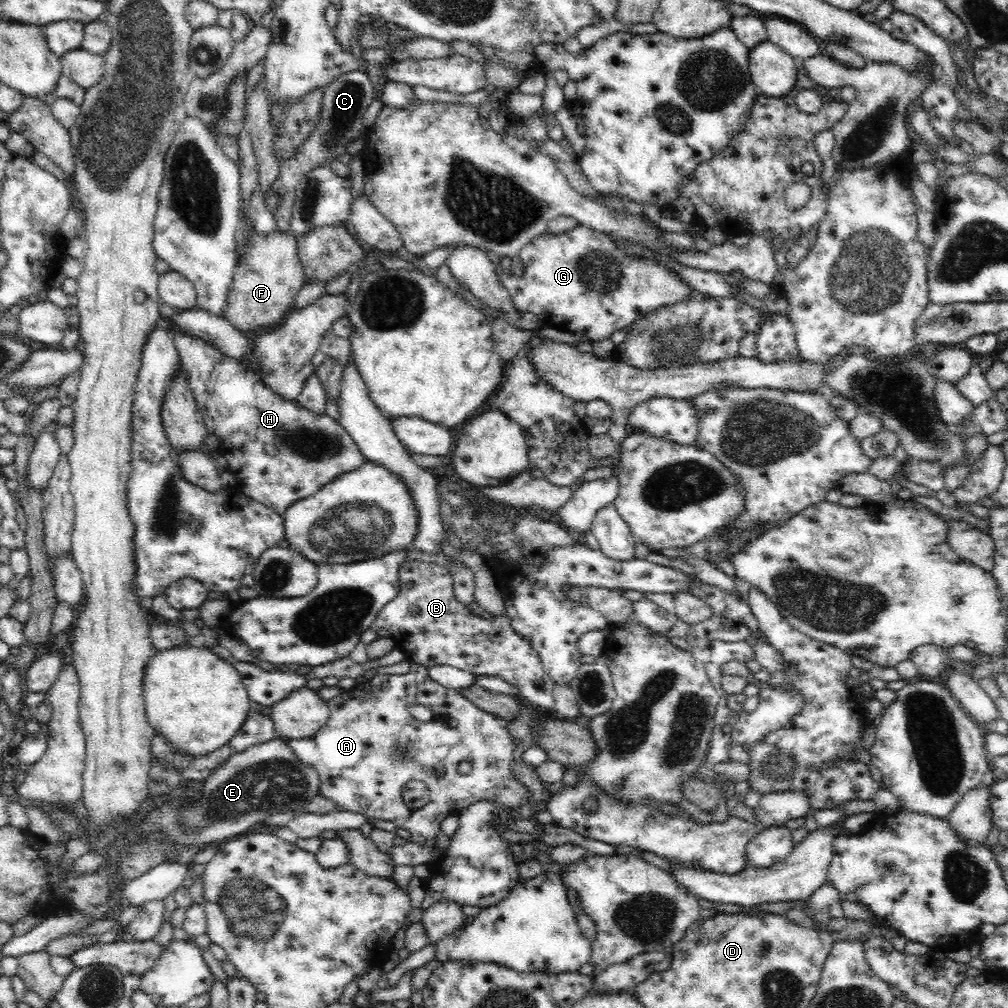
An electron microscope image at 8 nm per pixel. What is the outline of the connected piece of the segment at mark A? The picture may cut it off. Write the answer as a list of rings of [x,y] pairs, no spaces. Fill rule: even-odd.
[[[411,663],[408,674],[393,676],[377,673],[371,680],[359,679],[354,688],[328,700],[327,708],[330,716],[326,726],[322,726],[312,737],[296,740],[276,736],[274,740],[286,744],[288,751],[294,753],[300,762],[316,769],[319,796],[334,802],[336,812],[360,813],[368,820],[390,820],[396,827],[408,830],[408,842],[435,849],[442,821],[453,814],[459,816],[462,810],[478,801],[494,801],[497,804],[499,812],[493,826],[500,832],[507,830],[509,823],[517,819],[516,812],[512,811],[519,811],[523,803],[532,802],[530,790],[513,774],[513,764],[516,762],[514,750],[518,744],[509,733],[510,721],[482,711],[456,689],[439,686],[428,677],[424,666]],[[416,703],[430,708],[432,718],[429,722],[420,722],[408,713],[408,706]],[[462,760],[472,764],[473,770],[468,775],[462,775],[456,769]],[[411,780],[424,782],[430,790],[430,802],[419,810],[410,810],[404,804],[405,786]]]

